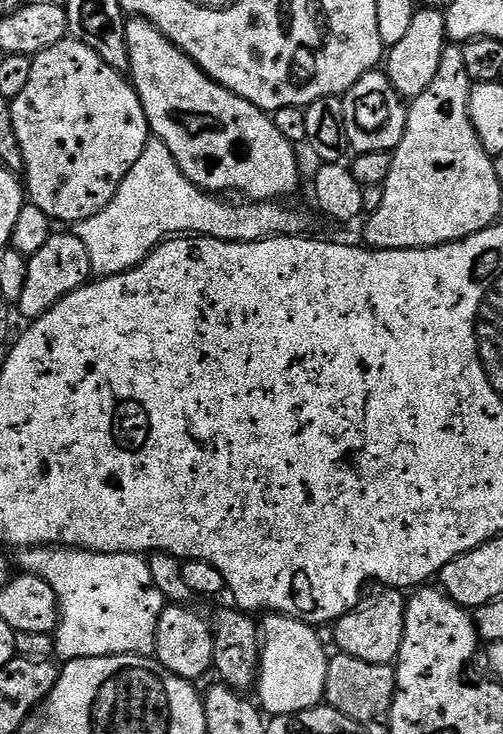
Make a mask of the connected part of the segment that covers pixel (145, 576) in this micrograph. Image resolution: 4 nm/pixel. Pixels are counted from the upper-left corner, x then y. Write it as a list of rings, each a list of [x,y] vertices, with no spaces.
[[[41,546],[19,553],[25,573],[40,576],[50,582],[50,590],[56,595],[60,607],[60,619],[56,621],[54,639],[56,652],[61,661],[103,656],[150,656],[156,655],[156,631],[158,618],[164,612],[166,601],[150,578],[150,566],[143,555],[134,552],[86,552],[83,548]]]

